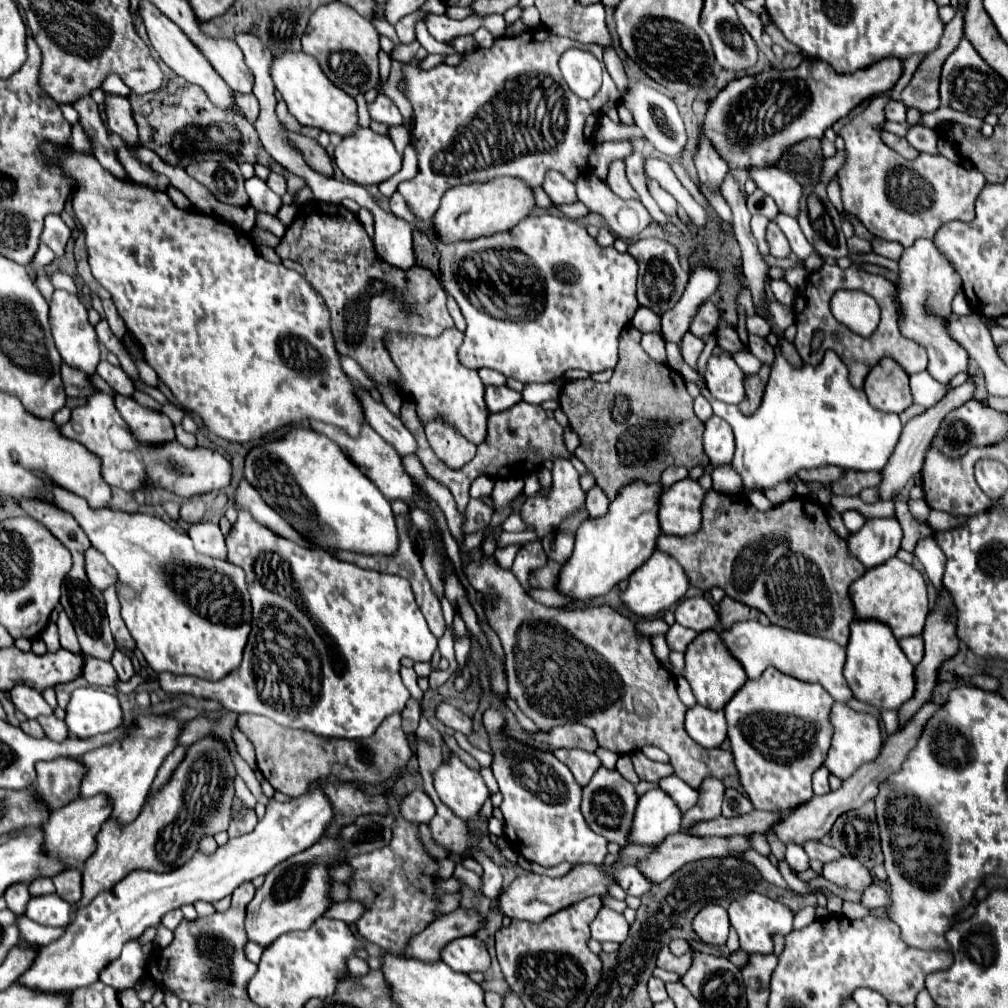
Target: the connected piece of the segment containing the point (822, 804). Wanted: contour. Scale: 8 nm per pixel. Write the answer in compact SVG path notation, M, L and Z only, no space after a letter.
M933 702L925 704L925 706L915 714L915 718L913 718L909 724L905 724L897 734L893 734L893 736L887 738L887 742L885 742L881 754L877 756L877 760L871 760L871 764L859 766L859 770L855 770L853 776L851 776L849 780L845 780L843 786L841 786L837 792L829 792L829 794L825 794L825 796L815 796L815 798L809 800L807 804L795 808L787 818L783 816L783 820L773 826L777 838L779 838L783 844L787 844L787 842L791 842L791 840L797 842L797 844L803 844L805 840L821 840L821 838L831 830L831 826L835 824L835 820L837 820L843 812L849 812L849 810L853 810L853 808L861 808L867 800L875 798L875 794L877 794L877 790L879 790L879 784L883 784L893 772L897 772L897 770L901 768L901 764L903 764L903 760L907 758L909 750L917 744L917 738L919 738L919 734L921 734L921 730L923 730L925 722L931 718L931 714L933 714L937 708L939 708L939 706L933 704Z

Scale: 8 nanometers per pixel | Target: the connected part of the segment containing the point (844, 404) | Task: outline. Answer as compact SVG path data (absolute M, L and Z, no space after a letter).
M671 342L667 344L667 366L673 372L683 374L685 382L695 382L701 396L705 396L713 406L713 414L727 420L733 428L737 444L733 466L745 482L743 492L771 488L789 480L803 468L819 468L827 464L861 472L883 470L901 434L899 416L875 410L865 392L851 386L847 366L833 350L827 350L823 362L815 368L809 364L799 368L787 364L779 344L774 347L774 352L775 363L763 402L753 416L743 416L737 406L715 400L701 374L681 360L679 346Z

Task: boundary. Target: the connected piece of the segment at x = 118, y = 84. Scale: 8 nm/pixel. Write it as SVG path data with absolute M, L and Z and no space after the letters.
M111 74L105 82L103 82L103 90L107 92L107 94L115 94L115 96L129 96L131 94L131 90L121 82L121 78L119 76L115 76L115 74Z

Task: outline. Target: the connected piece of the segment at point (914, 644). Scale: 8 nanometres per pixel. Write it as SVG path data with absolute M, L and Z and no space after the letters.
M909 636L909 638L899 640L899 644L901 644L901 650L905 652L905 656L909 658L909 662L913 666L917 666L923 658L923 638L921 636Z

